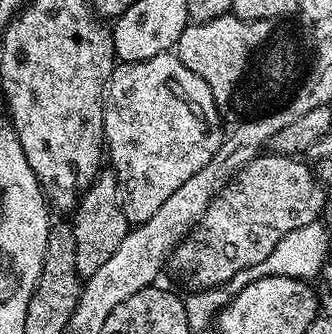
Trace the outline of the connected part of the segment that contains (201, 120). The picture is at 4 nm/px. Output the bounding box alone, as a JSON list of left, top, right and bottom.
[104,52,226,225]

